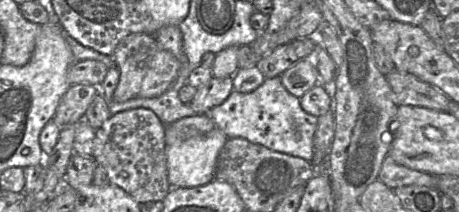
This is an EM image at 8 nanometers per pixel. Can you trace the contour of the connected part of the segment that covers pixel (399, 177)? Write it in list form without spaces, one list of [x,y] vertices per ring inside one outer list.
[[[389,154],[382,162],[378,179],[392,190],[407,185],[437,189],[437,176],[400,165]]]

